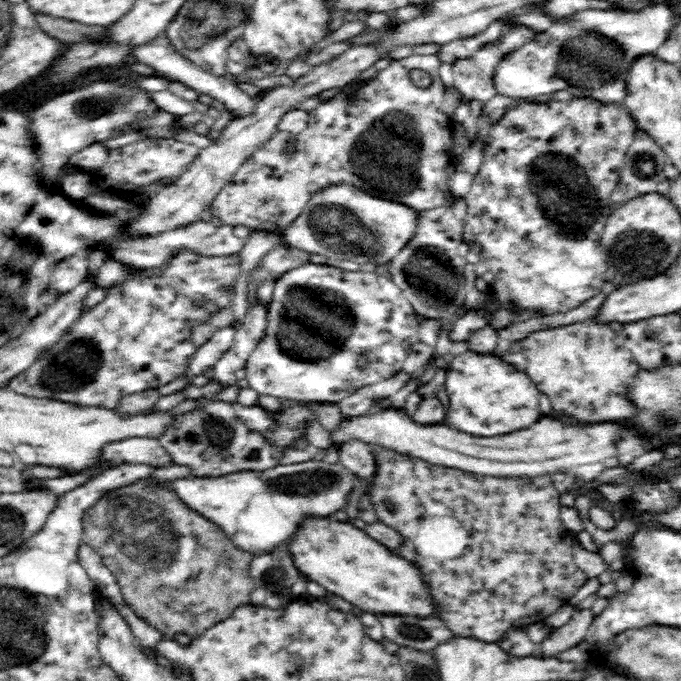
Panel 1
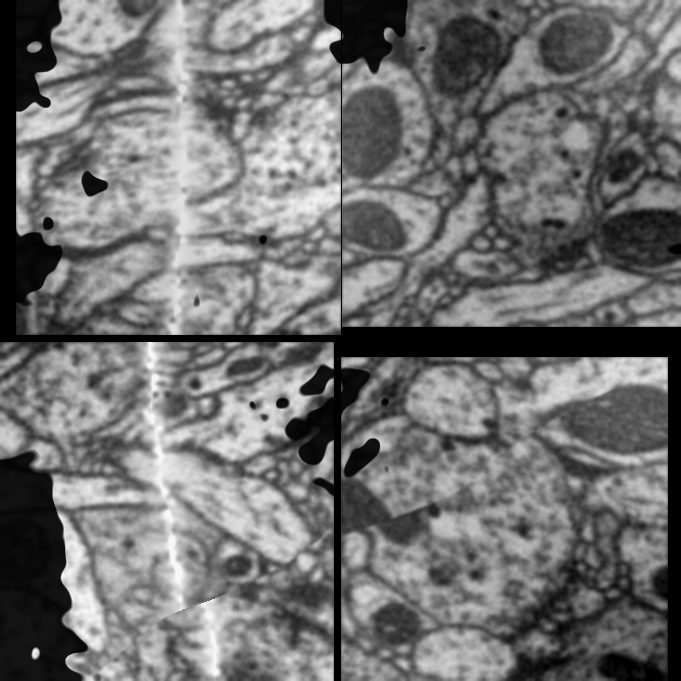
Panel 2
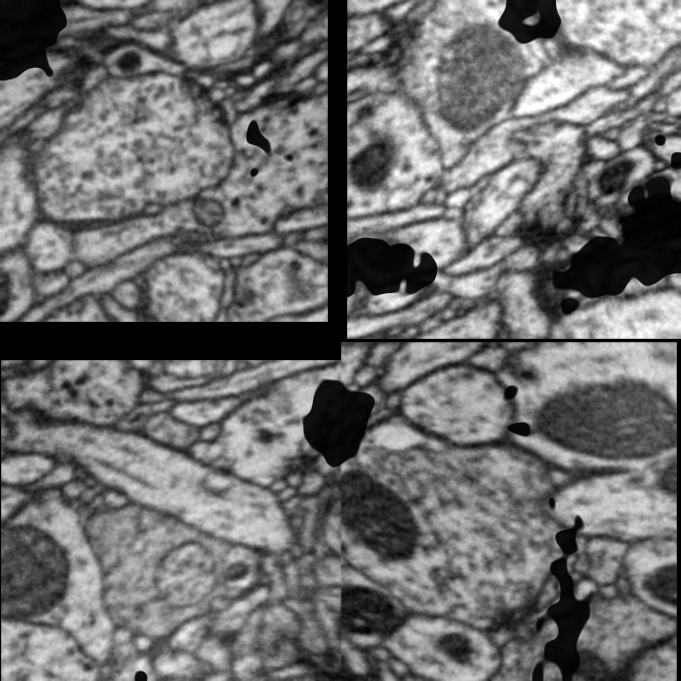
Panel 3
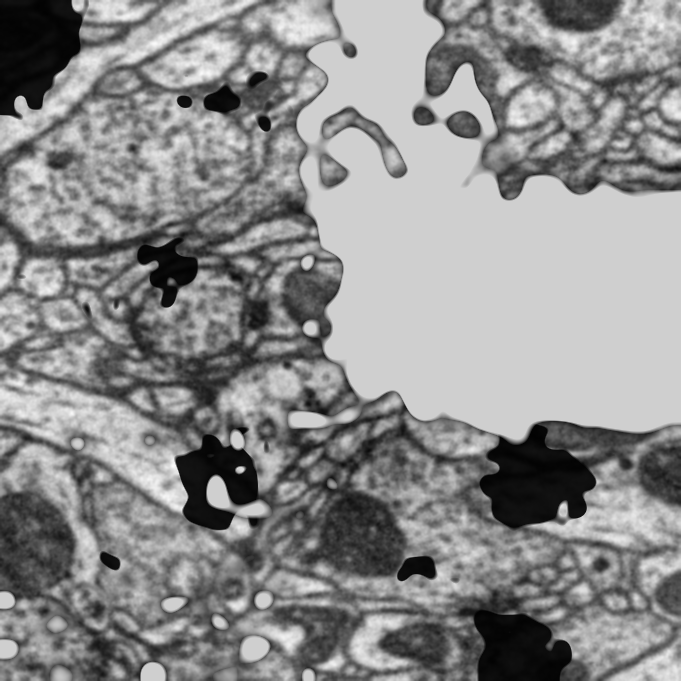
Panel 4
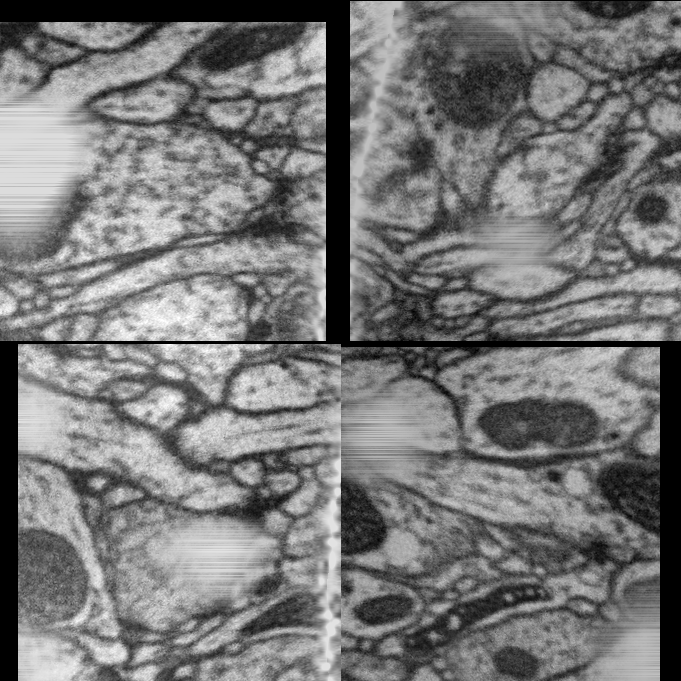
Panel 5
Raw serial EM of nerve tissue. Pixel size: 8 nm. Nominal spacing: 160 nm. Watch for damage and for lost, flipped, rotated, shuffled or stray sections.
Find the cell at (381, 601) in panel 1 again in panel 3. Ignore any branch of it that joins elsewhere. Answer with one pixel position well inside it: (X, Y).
(247, 515)

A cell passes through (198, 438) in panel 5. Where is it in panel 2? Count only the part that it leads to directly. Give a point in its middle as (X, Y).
(485, 311)

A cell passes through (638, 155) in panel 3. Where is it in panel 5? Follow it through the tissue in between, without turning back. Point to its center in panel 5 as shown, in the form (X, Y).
(654, 224)

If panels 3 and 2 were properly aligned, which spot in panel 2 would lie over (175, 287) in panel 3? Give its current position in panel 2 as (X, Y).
(195, 291)

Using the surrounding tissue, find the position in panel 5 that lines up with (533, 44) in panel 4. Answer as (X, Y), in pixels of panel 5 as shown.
(564, 20)

